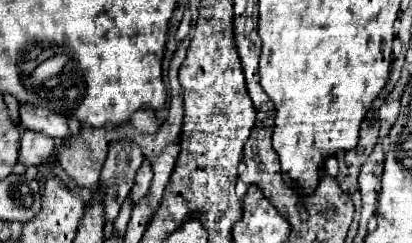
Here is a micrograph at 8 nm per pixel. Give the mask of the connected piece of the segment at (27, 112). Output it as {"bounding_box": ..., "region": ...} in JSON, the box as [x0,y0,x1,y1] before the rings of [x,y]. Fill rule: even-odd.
{"bounding_box":[20,105,70,141],"region":[[[20,105],[20,121],[22,121],[24,129],[44,133],[44,135],[58,139],[58,141],[66,141],[70,137],[68,119],[64,119],[62,115],[48,111],[48,109],[36,109],[32,105]]]}

